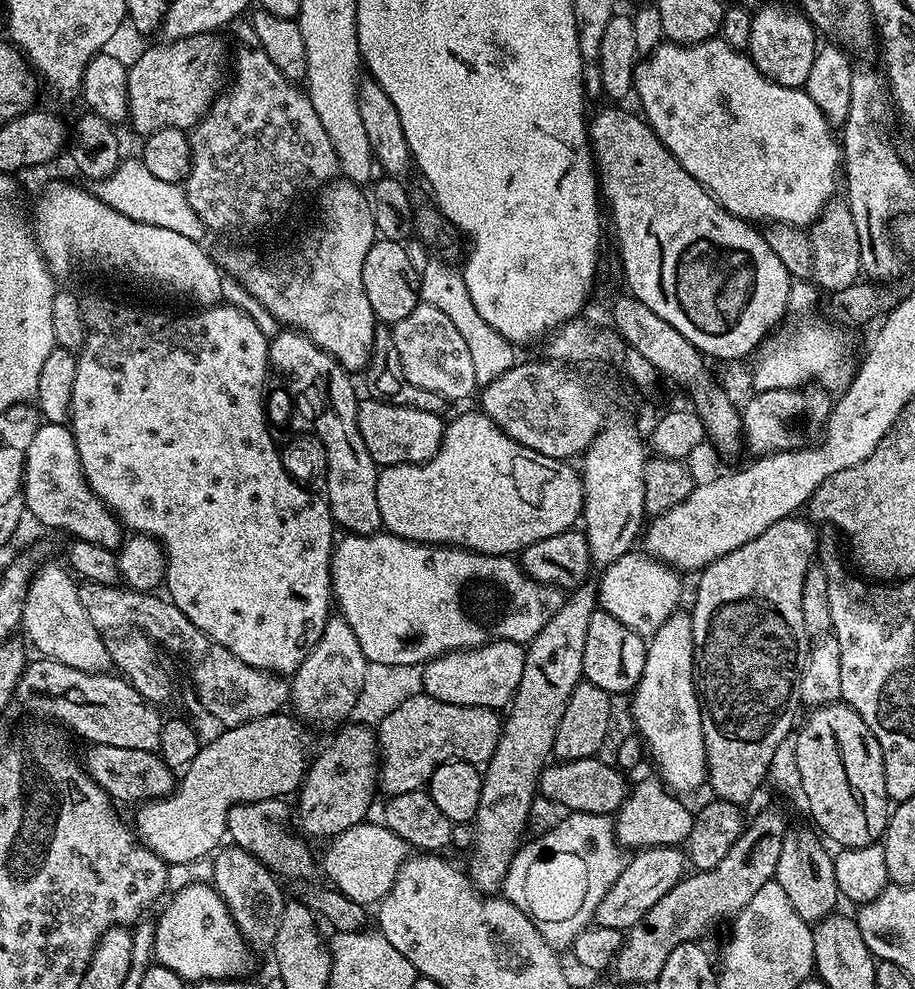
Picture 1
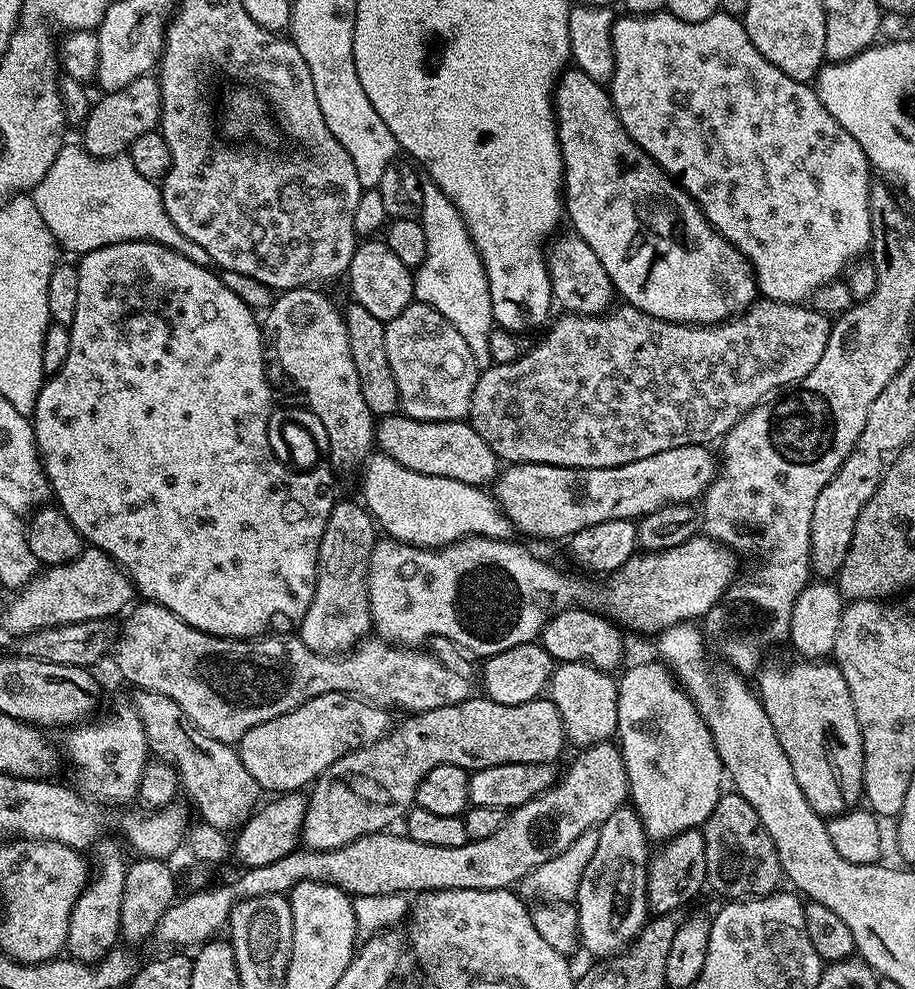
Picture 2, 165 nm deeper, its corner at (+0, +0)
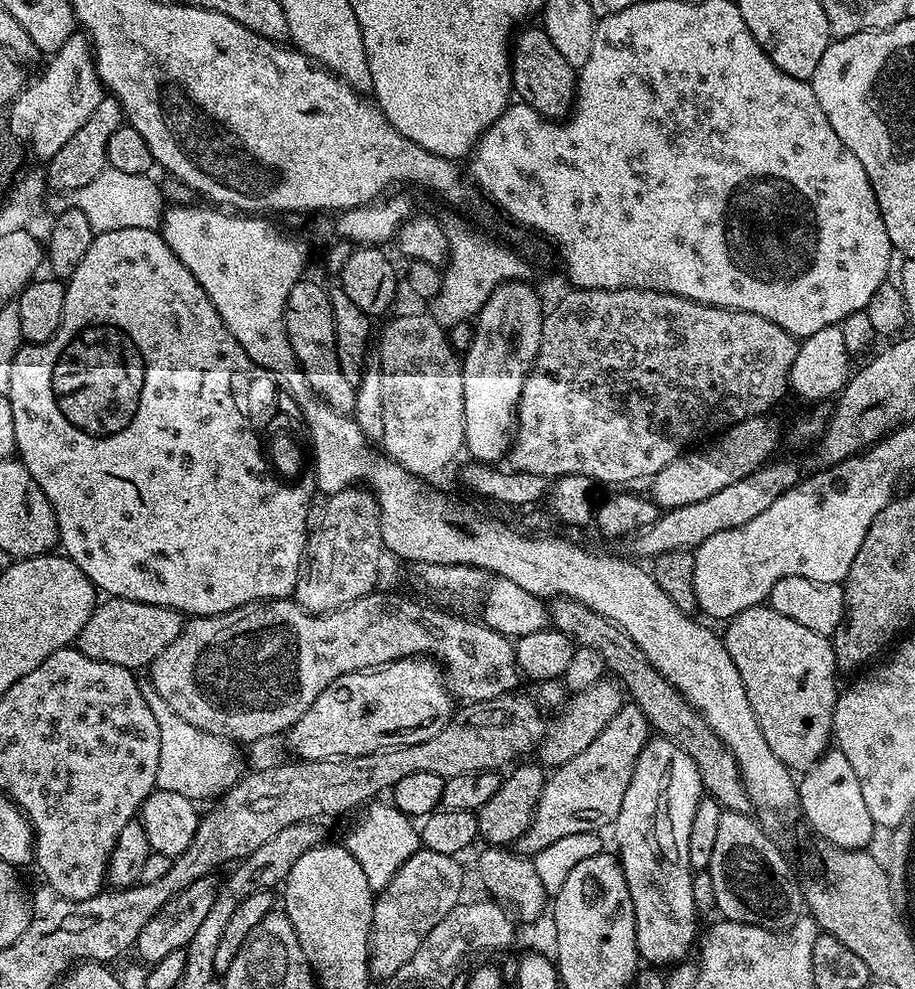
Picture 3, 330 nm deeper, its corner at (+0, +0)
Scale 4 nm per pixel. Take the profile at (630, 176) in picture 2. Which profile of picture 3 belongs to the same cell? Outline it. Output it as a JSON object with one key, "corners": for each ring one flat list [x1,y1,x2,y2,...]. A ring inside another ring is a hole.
{"corners":[[524,26,515,33,514,43,510,48,510,63,512,65,512,90,518,97,519,103,528,104,538,114,545,116,547,120,561,121,571,113,576,99,576,78,577,69,570,66,570,62,566,62,566,58,562,58,562,54,558,54,558,50,554,50,554,42,550,42,550,38,544,33,543,27,528,28]]}

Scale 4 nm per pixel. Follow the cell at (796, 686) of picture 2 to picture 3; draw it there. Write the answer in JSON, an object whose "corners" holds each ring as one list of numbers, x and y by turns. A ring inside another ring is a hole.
{"corners":[[764,604,742,610,727,621,725,628,728,629,722,632,724,645,730,658,734,658,734,666,738,666,742,686,746,686,750,710,754,710,754,718,758,718,758,726,762,726,762,735,765,736,770,750,774,750,774,754,778,754,780,761,788,768,813,768,820,757,829,751,834,740,832,723,838,695,838,669,831,639,822,634,814,634,814,630,794,622,794,618,786,618,786,614,778,614,778,610]]}

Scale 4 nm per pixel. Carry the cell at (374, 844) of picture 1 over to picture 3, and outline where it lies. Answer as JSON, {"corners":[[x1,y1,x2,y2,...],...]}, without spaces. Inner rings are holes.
{"corners":[[631,702,610,718,606,730,582,750,570,762,560,765,545,779,544,789,538,798,538,806,530,826,516,841,515,851,535,858,546,846,566,838,569,834,599,833,600,828,615,825,618,810,622,810,622,798,626,798,626,786,630,786,630,778,634,774,634,766,638,762,638,754,650,739,648,719]]}

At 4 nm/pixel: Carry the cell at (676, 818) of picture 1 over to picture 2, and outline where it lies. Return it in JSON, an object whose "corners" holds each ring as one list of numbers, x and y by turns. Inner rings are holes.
{"corners":[[625,806,614,810,598,829,598,846,594,858,582,870,582,882,576,891,577,924,580,944,596,958,611,958,623,953,632,939,644,929,650,916,648,895,644,885,648,882,650,841,640,827,635,808]]}

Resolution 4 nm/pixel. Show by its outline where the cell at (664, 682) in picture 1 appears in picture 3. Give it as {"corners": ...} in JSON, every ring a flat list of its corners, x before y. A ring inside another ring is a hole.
{"corners":[[648,739,642,754,638,754,630,786,626,786,626,798,622,798,622,810,618,810,614,831,616,844,620,847,618,859,626,874,626,886,630,886,630,898,634,902,636,949,640,951,641,961,652,966,678,963,691,948,693,951,698,940,698,913,692,885,694,869,690,862,690,830,704,795,704,783,694,758,690,758,690,754,686,754,686,750,679,748,672,740]]}

